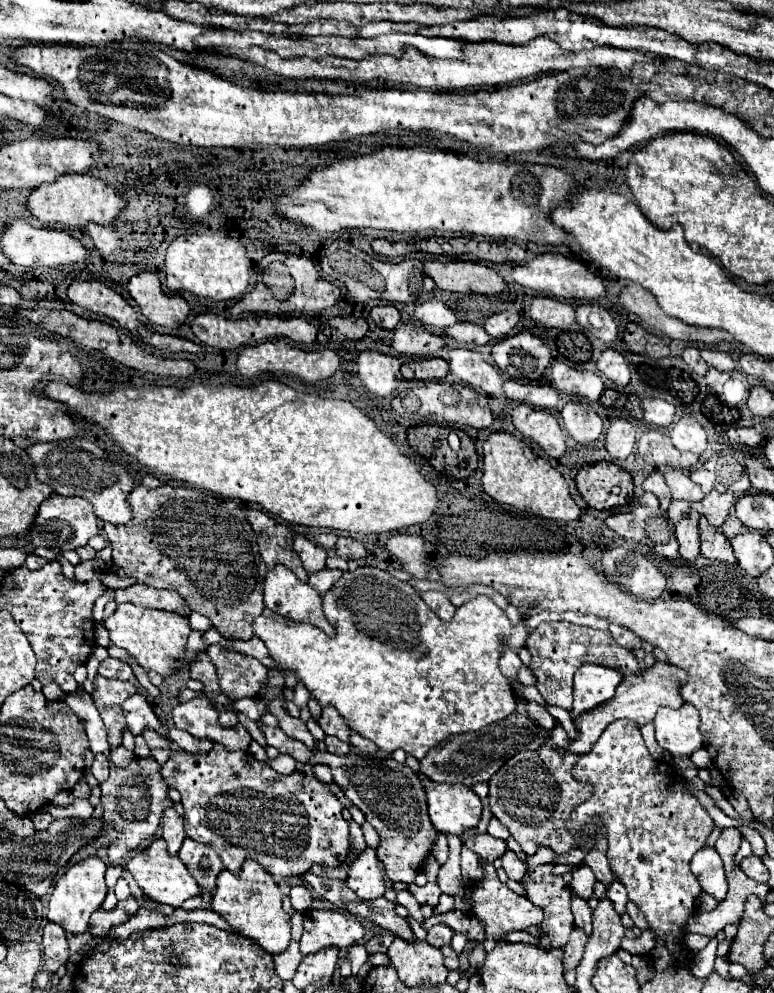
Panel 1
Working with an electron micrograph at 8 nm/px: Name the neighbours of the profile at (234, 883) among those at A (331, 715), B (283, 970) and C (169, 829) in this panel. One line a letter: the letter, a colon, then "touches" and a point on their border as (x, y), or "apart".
A: apart
B: touches (284, 949)
C: apart

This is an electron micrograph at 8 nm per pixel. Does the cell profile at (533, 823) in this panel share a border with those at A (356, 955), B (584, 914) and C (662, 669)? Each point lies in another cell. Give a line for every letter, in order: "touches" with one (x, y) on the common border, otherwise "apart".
A: apart
B: apart
C: touches (568, 752)

